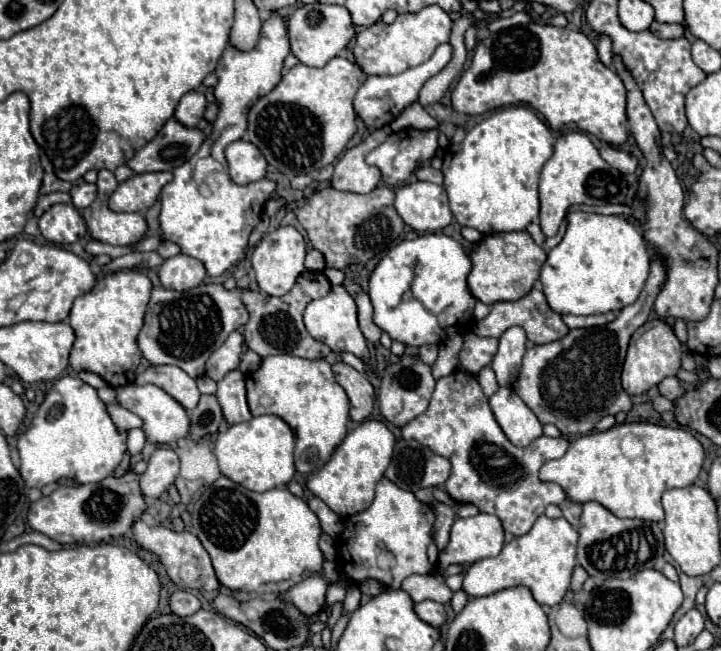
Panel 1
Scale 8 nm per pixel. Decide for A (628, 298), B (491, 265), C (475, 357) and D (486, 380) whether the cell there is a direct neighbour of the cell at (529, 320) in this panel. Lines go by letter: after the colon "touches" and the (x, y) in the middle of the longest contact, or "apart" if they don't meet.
A: touches (547, 301)
B: touches (513, 299)
C: touches (484, 336)
D: apart

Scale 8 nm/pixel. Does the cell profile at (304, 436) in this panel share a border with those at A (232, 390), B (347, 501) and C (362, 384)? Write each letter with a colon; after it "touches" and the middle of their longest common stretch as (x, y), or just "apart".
A: touches (246, 397)
B: touches (331, 453)
C: touches (344, 391)

